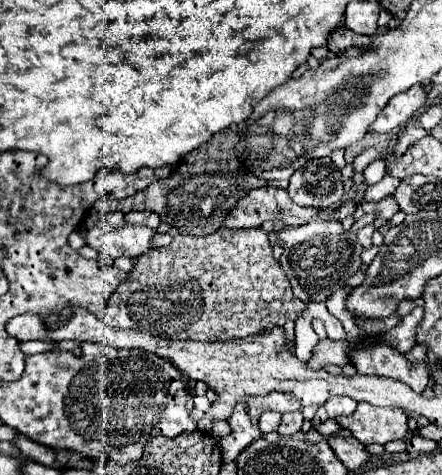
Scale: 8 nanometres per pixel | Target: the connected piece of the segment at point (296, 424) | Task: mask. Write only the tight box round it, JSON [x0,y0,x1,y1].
[277,411,303,435]

